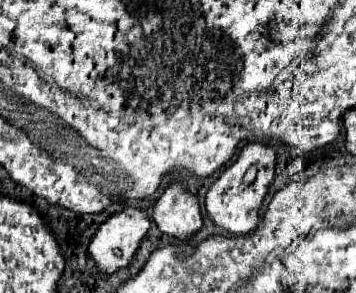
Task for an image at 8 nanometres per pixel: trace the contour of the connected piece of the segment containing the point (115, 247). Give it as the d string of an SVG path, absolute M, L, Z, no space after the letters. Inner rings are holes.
M127 207L123 209L121 213L117 215L111 215L101 227L99 231L95 233L91 245L89 245L89 255L93 257L95 261L95 269L97 273L103 273L103 275L113 275L117 273L119 269L125 269L131 265L133 261L133 255L137 253L139 249L139 243L141 239L145 237L149 229L149 213L141 211L141 209L135 209L135 207Z

